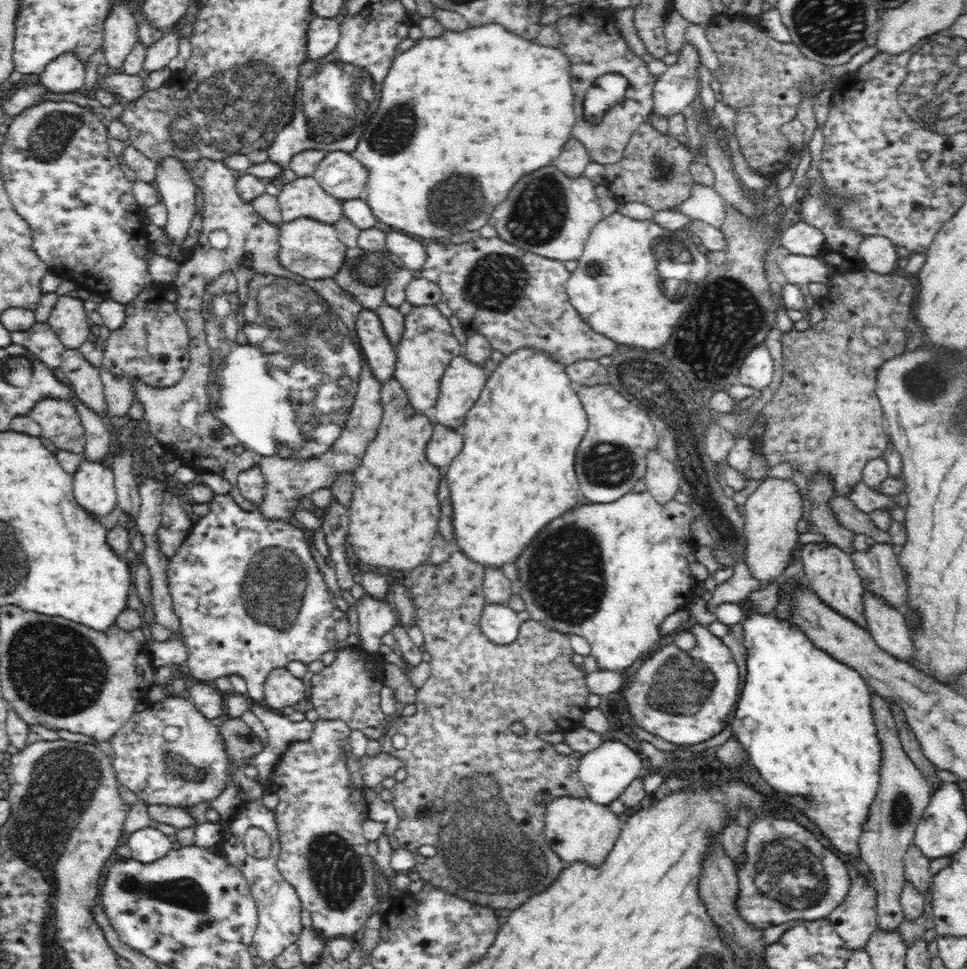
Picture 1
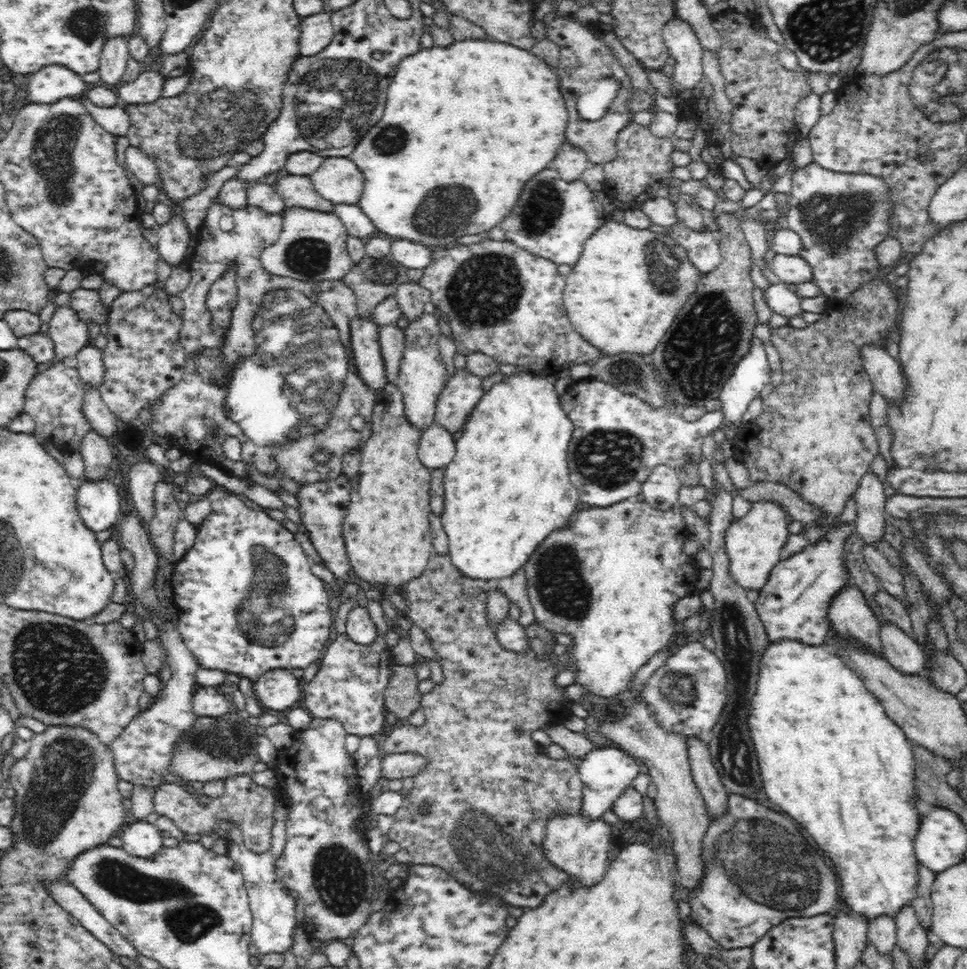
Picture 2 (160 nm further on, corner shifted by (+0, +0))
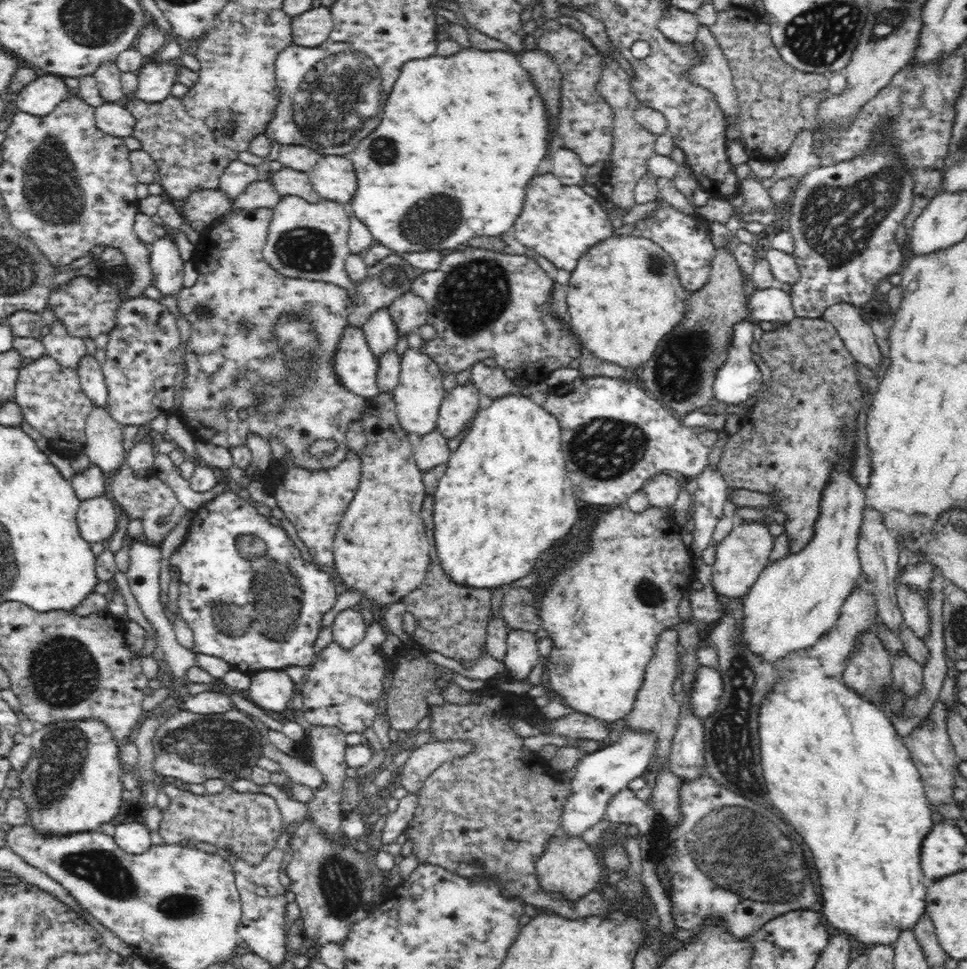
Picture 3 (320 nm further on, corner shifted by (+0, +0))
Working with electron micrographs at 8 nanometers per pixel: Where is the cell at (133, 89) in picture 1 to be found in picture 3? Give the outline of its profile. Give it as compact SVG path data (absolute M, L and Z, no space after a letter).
M179 61L149 63L137 72L138 88L135 98L157 103L171 94L171 88L176 82L190 88L198 78L196 71L188 69Z

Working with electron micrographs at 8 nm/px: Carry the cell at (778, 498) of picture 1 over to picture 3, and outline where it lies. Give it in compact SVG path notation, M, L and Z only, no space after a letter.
M767 519L744 522L719 543L716 543L715 562L711 565L712 586L715 593L727 598L738 598L748 594L759 574L770 563L775 535L770 535L766 526Z

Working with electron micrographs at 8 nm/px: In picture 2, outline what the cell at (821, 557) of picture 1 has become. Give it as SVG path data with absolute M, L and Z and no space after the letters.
M853 583L844 584L830 606L828 618L835 634L843 638L852 638L875 654L883 654L884 647L880 642L880 626L875 612L868 606L860 589Z

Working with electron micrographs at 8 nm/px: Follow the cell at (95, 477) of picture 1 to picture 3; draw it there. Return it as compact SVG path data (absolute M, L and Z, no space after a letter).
M108 492L90 500L82 500L76 515L80 537L90 544L106 544L116 533L119 514L118 507Z

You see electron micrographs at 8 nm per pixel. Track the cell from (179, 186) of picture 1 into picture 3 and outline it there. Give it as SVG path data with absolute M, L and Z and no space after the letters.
M170 231L165 237L155 239L150 248L150 267L154 275L152 286L158 288L162 297L178 297L184 288L184 261Z

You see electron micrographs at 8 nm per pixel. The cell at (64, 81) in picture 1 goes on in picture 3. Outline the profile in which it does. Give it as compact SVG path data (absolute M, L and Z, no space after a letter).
M39 73L34 82L24 86L20 92L13 95L13 98L18 110L43 117L73 94L74 92L66 86L62 77Z

